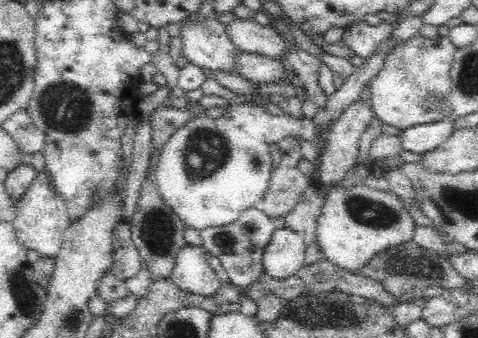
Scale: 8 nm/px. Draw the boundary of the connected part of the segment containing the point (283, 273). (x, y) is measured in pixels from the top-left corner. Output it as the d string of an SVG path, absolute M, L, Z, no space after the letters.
M291 228L275 229L262 256L262 272L274 280L296 274L304 266L305 240Z

